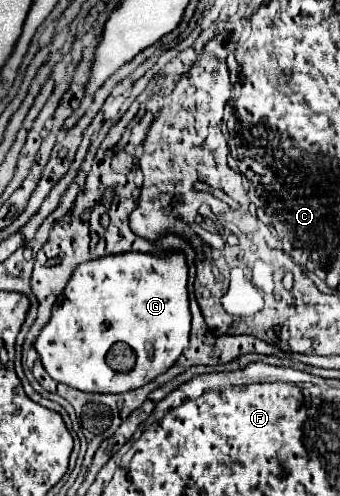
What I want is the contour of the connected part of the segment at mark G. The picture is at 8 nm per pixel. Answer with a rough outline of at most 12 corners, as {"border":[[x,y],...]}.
{"border":[[185,256],[85,262],[35,342],[53,380],[121,394],[189,344]]}

